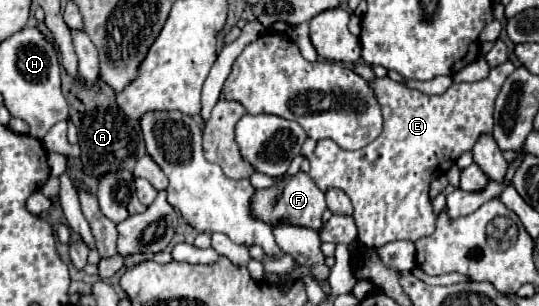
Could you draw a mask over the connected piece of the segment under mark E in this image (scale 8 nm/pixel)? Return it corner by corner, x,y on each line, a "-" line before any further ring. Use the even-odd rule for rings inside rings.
506,60
504,64
494,66
488,78
478,82
454,82
440,96
422,94
390,78
372,80
372,86
374,86
374,92
378,94
378,102
382,106
382,116
384,116
382,134
368,146
354,152
342,150
334,140
320,140
310,158
310,178
316,182
316,186
322,192
326,192
330,186
340,188
352,200
360,242
364,242
368,248
380,248
396,240
418,242
420,238
426,238
434,232
436,214
432,210
432,204
428,204
428,188
432,180
448,172
448,168
460,158
464,150
472,150
480,134
492,132
494,98
498,96
502,82
512,74
512,70
514,70
514,64

